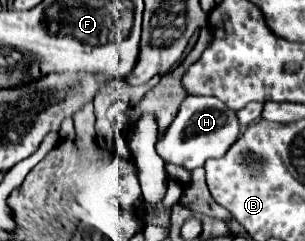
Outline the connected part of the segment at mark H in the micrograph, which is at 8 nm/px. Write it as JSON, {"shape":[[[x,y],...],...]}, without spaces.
{"shape":[[[186,98],[180,106],[178,116],[168,126],[164,136],[158,140],[156,150],[162,156],[164,162],[184,166],[188,170],[194,170],[198,166],[204,166],[208,158],[224,156],[234,140],[238,140],[240,126],[238,116],[234,110],[226,108],[218,98]]]}

